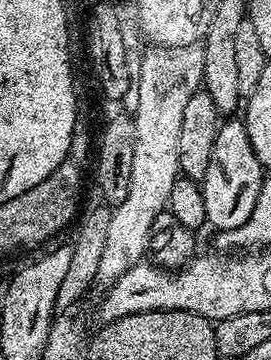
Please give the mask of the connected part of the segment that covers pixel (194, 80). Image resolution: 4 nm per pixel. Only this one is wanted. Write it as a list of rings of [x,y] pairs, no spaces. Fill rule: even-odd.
[[[151,48],[137,62],[139,99],[133,112],[139,125],[139,154],[133,154],[129,172],[129,185],[125,200],[114,207],[109,220],[109,237],[105,239],[105,252],[101,255],[98,281],[110,284],[120,278],[130,266],[144,261],[151,244],[151,235],[159,214],[171,201],[173,184],[180,177],[179,153],[179,106],[171,106],[179,98],[179,86],[188,89],[198,87],[203,76],[203,51],[199,48]]]

